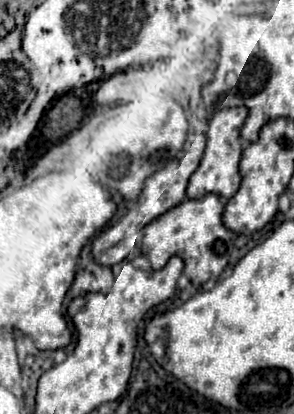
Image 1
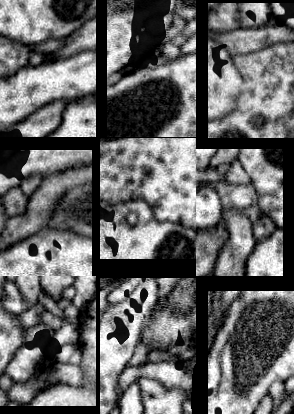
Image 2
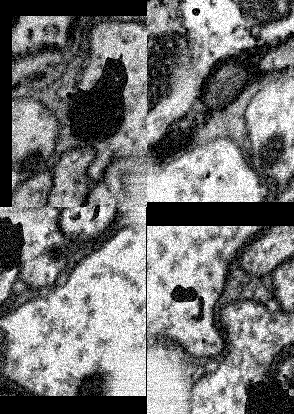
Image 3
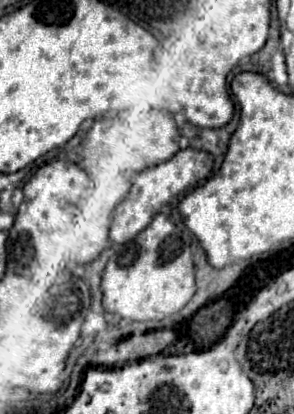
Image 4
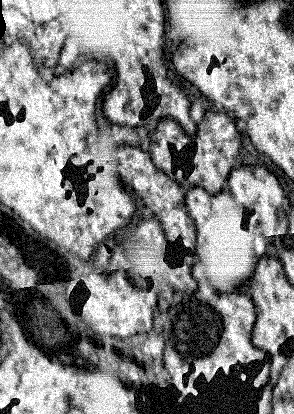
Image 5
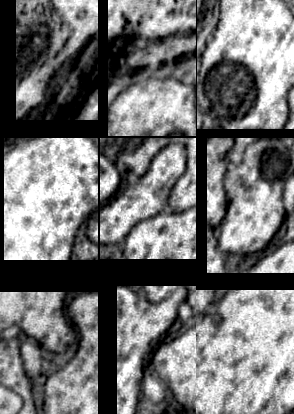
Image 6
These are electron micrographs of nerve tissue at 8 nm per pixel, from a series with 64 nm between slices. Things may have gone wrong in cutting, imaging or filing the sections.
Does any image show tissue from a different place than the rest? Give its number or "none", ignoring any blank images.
2

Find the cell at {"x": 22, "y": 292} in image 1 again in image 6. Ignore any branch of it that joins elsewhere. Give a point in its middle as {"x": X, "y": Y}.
{"x": 14, "y": 226}

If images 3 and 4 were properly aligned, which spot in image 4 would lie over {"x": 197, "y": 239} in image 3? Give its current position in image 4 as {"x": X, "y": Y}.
{"x": 249, "y": 190}

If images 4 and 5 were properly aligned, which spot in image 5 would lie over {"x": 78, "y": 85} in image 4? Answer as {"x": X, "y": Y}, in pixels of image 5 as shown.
{"x": 256, "y": 88}

